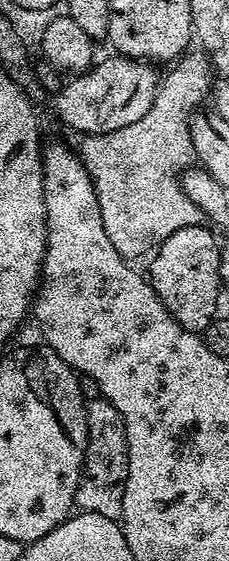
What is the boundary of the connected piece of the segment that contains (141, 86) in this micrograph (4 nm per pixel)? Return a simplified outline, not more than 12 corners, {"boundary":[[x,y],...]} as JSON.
{"boundary":[[118,53],[72,76],[55,99],[79,135],[133,125],[161,81]]}

